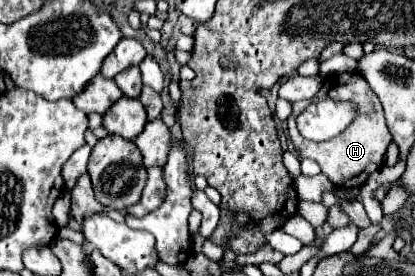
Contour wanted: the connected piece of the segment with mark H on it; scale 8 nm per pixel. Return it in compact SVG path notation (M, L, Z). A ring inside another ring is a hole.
M343 73L343 75L331 75L325 79L321 91L317 93L317 97L331 97L331 99L347 99L357 107L357 115L351 121L351 125L339 133L337 137L323 141L323 143L313 143L313 141L305 141L305 137L297 131L295 119L297 115L305 109L305 101L297 101L293 103L293 115L289 117L289 137L299 153L299 157L307 157L319 163L323 175L327 175L327 179L337 185L337 187L357 187L359 183L359 175L363 173L363 179L367 179L369 173L377 171L383 163L387 145L391 143L391 133L387 129L387 123L383 119L383 107L377 99L377 95L373 95L373 91L369 91L369 85L365 83L365 79L361 79L359 73Z

